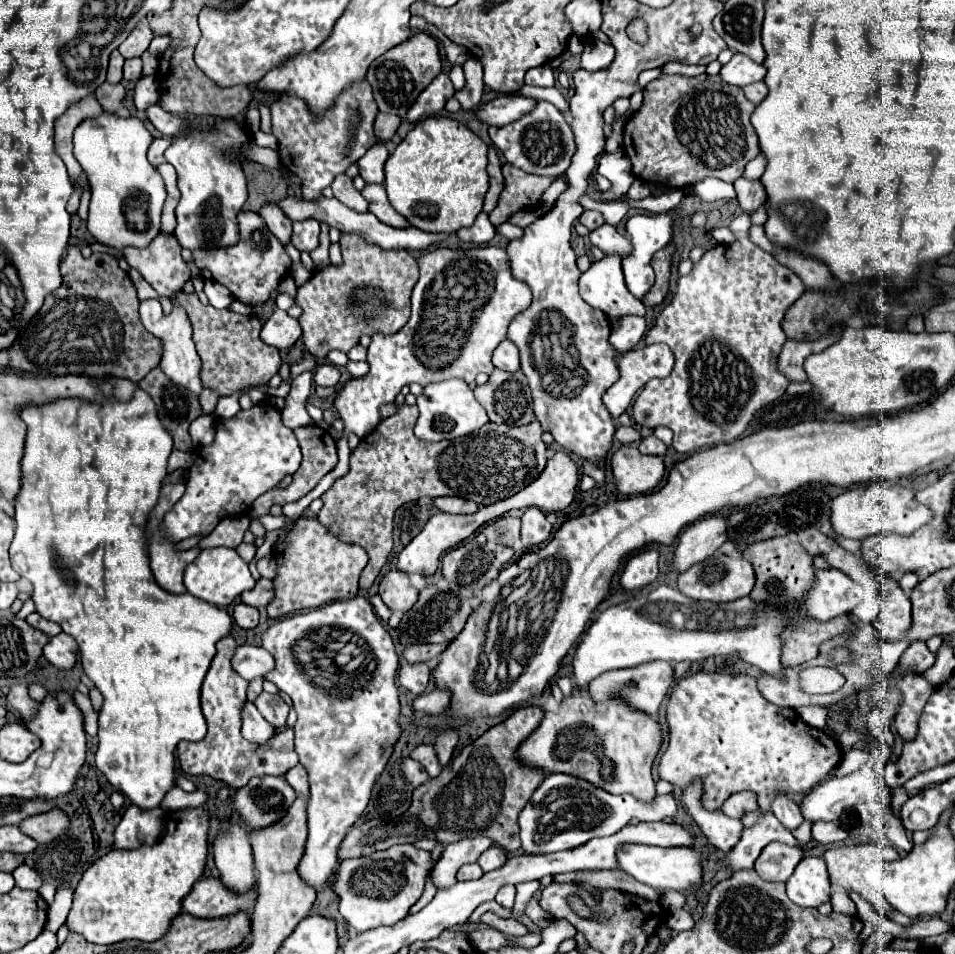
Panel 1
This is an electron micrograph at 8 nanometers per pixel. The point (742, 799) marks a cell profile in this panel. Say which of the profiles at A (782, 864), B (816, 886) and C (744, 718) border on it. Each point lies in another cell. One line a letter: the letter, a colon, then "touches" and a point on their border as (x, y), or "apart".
A: apart
B: apart
C: touches (742, 791)

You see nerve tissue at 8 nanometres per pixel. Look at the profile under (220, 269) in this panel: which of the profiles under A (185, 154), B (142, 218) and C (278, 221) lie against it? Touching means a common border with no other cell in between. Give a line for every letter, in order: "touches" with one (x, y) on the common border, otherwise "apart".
A: touches (225, 246)
B: apart
C: touches (269, 229)

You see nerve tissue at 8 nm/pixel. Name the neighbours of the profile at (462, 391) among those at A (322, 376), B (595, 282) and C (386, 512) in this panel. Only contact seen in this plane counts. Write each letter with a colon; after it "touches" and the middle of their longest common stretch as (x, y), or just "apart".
A: apart
B: apart
C: touches (443, 439)

